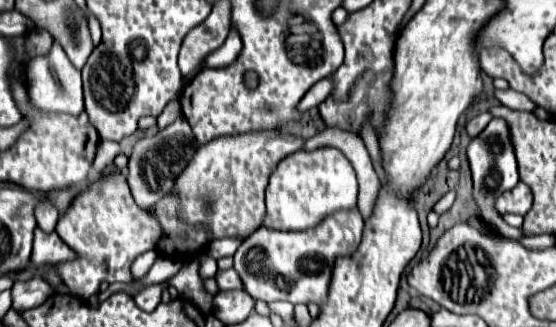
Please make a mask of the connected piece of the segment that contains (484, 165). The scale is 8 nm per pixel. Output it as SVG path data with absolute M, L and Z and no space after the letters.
M501 117L491 119L491 123L483 129L481 135L477 135L469 149L467 157L471 163L471 173L473 173L473 195L475 201L481 207L481 217L485 223L493 225L501 235L513 235L513 229L501 219L501 215L493 209L493 201L497 195L501 195L505 189L513 189L519 183L519 171L517 171L517 159L513 153L513 143L509 137L509 123Z

